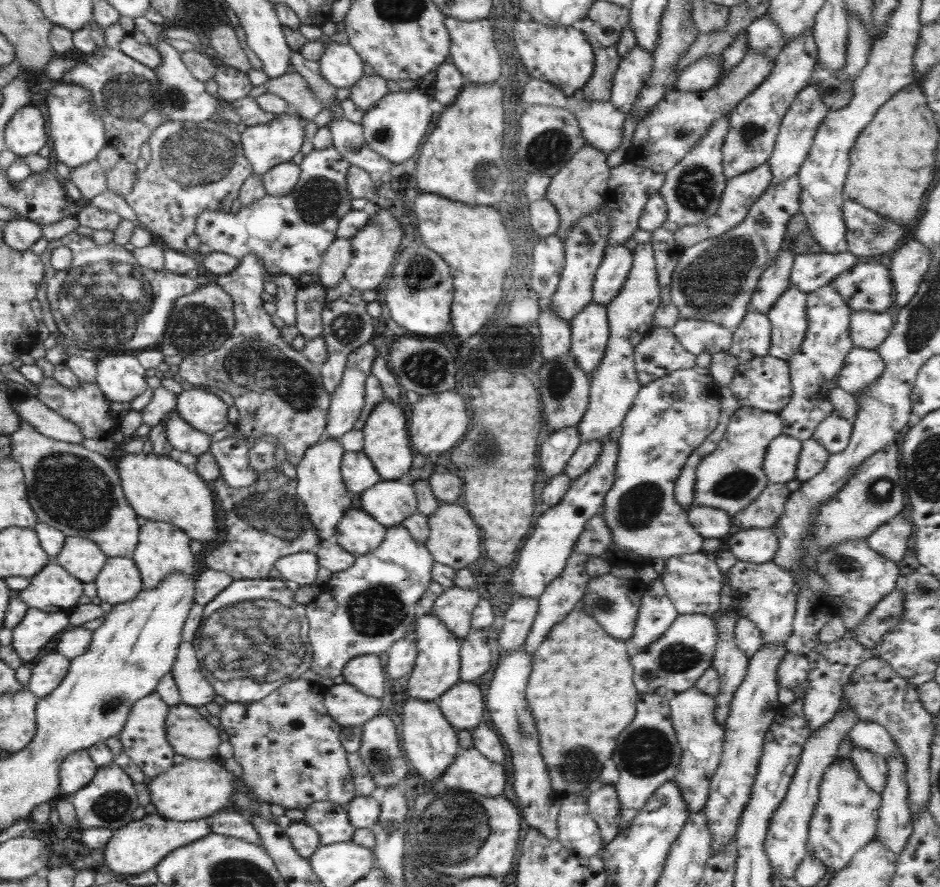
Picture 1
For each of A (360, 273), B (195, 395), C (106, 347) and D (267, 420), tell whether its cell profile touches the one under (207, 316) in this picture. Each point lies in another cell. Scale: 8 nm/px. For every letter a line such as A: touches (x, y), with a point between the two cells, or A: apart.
A: apart
B: apart
C: touches (172, 307)
D: touches (231, 326)

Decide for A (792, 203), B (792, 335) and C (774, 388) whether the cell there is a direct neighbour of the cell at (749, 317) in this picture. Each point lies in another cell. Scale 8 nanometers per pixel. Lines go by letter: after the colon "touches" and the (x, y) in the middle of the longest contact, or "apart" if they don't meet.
A: touches (740, 321)
B: touches (769, 332)
C: touches (753, 357)

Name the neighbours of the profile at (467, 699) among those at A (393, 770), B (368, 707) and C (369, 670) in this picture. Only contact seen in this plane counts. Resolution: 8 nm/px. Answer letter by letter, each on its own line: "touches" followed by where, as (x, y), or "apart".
A: apart
B: apart
C: apart

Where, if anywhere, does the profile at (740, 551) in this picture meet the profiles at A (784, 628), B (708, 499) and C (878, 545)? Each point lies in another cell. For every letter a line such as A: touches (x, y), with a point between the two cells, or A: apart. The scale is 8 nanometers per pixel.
A: touches (752, 562)
B: apart
C: apart

